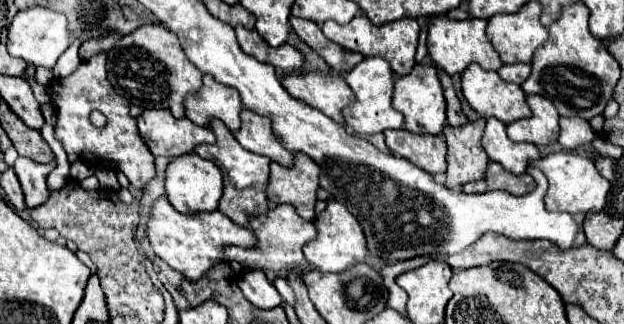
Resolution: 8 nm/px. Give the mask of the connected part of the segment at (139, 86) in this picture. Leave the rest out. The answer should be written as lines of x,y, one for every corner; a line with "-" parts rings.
143,25
133,33
123,35
119,43
107,53
107,75
113,89
131,105
137,105
141,109
167,109
177,119
185,117
185,97
199,91
203,79
203,73
187,59
177,35
167,31
163,25

